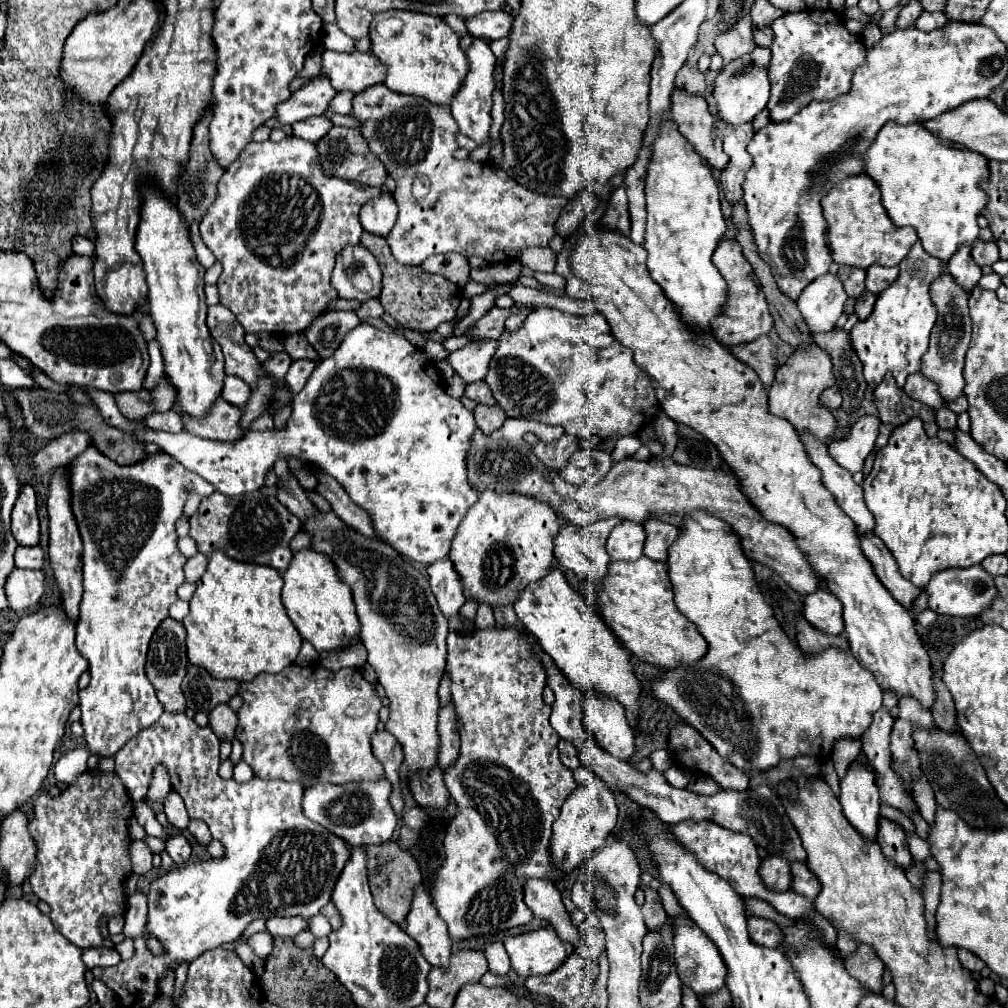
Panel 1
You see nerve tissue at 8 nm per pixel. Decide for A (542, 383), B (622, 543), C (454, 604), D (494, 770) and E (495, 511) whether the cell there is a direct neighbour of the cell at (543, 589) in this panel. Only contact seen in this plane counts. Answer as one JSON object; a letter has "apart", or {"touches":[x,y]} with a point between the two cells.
{"A":"apart","B":"apart","C":"apart","D":{"touches":[525,632]},"E":{"touches":[531,583]}}

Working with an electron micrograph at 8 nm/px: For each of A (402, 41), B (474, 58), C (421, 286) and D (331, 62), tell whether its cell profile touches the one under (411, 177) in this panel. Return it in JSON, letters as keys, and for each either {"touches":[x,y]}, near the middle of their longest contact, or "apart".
{"A":{"touches":[414,94]},"B":{"touches":[454,117]},"C":{"touches":[396,258]},"D":{"touches":[369,86]}}

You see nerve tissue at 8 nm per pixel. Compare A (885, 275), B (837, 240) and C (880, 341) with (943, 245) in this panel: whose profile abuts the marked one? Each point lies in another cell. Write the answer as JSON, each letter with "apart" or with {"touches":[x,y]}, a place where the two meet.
{"A":"apart","B":{"touches":[885,209]},"C":{"touches":[931,254]}}

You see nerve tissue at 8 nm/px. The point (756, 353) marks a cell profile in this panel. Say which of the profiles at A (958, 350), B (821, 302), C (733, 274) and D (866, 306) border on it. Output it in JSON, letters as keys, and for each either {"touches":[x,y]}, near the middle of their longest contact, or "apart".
{"A":"apart","B":"apart","C":{"touches":[748,342]},"D":"apart"}

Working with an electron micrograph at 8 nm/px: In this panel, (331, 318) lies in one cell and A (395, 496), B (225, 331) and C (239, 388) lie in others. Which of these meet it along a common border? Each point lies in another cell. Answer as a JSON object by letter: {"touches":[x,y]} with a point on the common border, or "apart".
{"A":{"touches":[341,342]},"B":"apart","C":"apart"}

